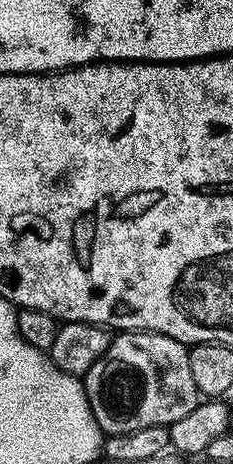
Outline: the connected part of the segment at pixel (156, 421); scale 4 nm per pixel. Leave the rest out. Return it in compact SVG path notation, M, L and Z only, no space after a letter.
M118 332L111 337L110 346L92 364L92 368L84 375L84 385L92 416L96 416L96 424L103 435L113 436L136 432L140 428L153 426L171 426L180 416L188 416L192 408L196 408L200 395L196 388L196 380L192 380L192 371L188 368L189 349L183 343L168 337L167 334L149 332Z

